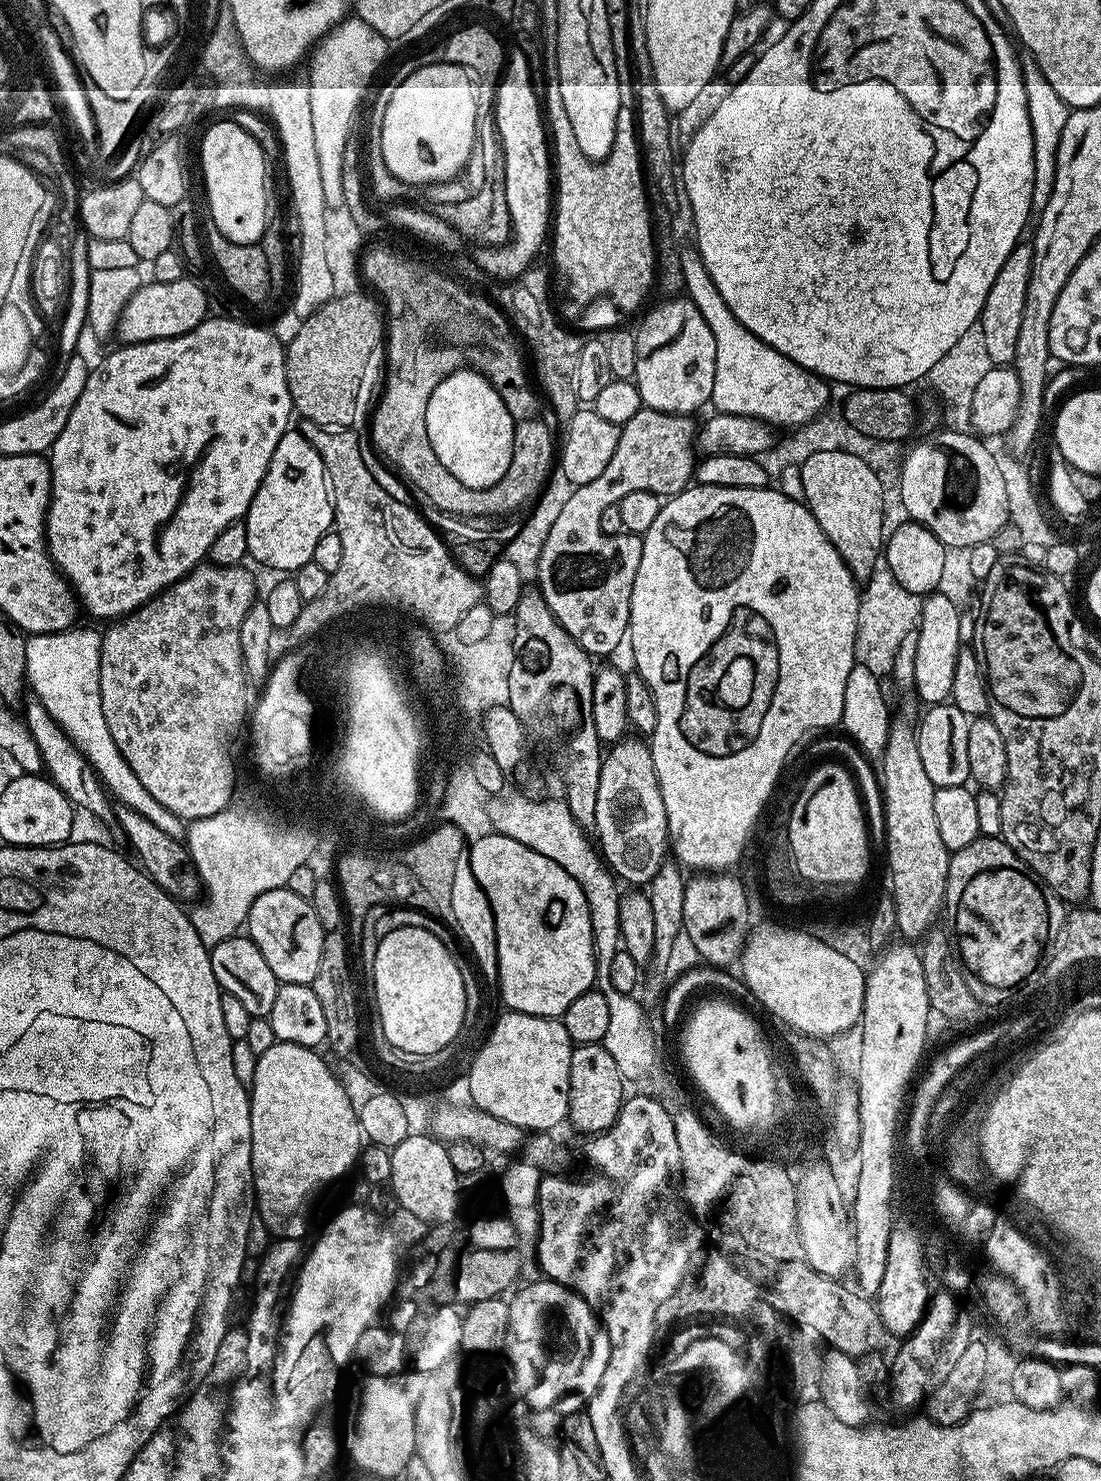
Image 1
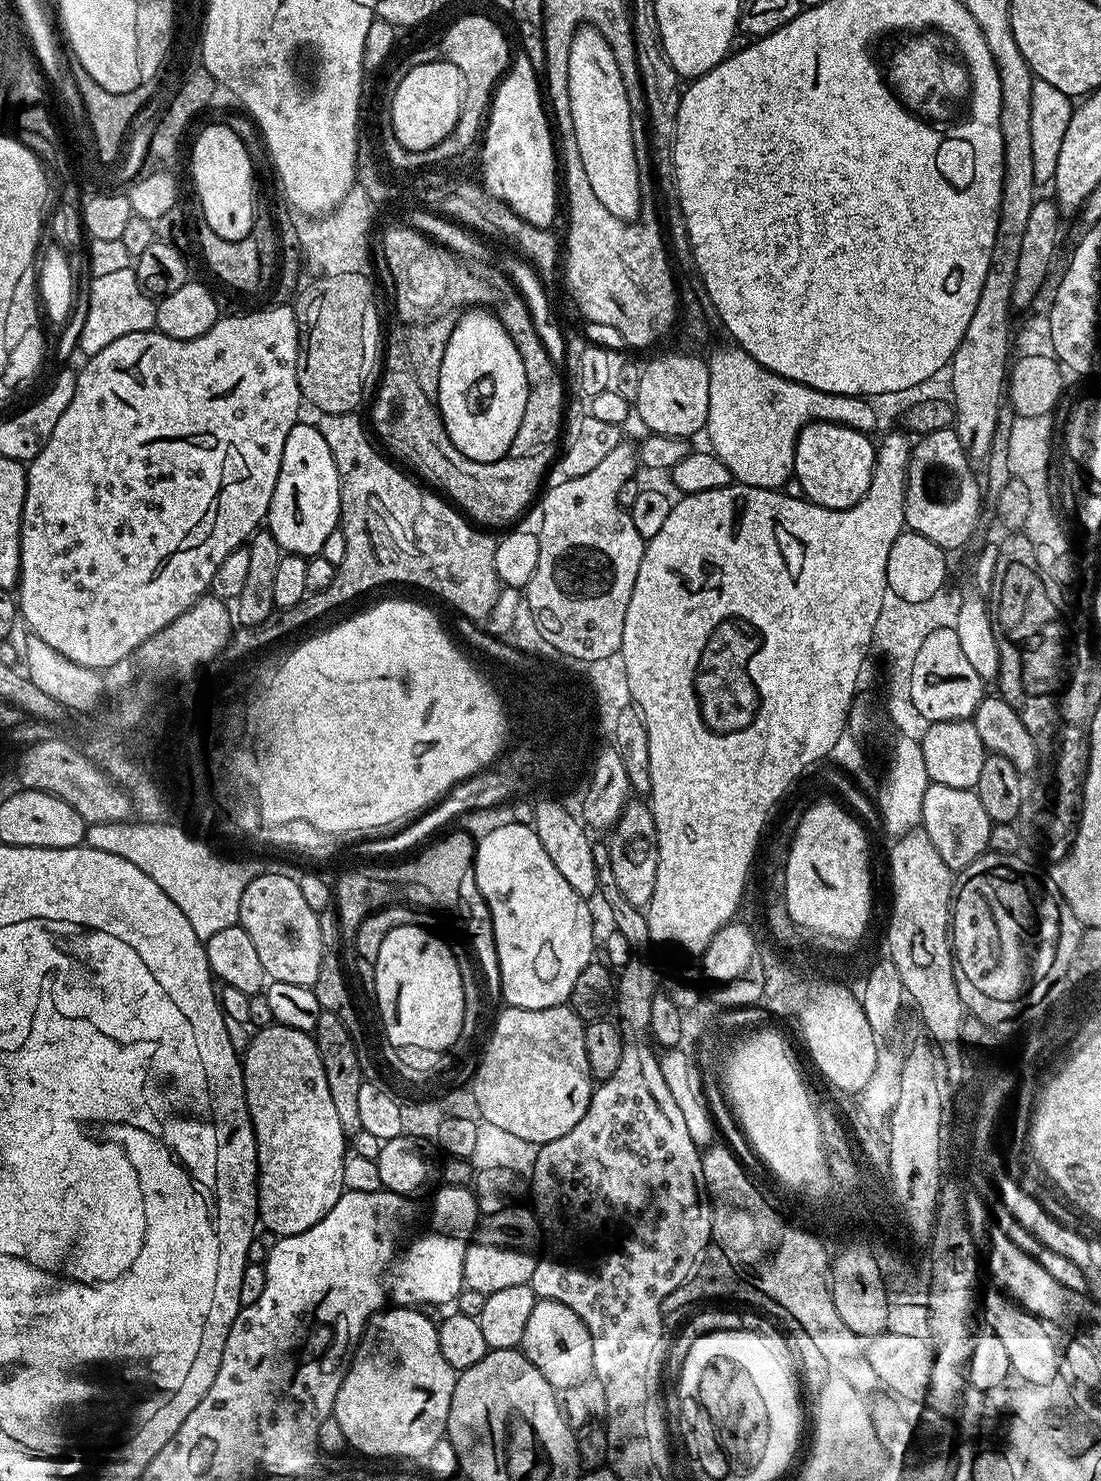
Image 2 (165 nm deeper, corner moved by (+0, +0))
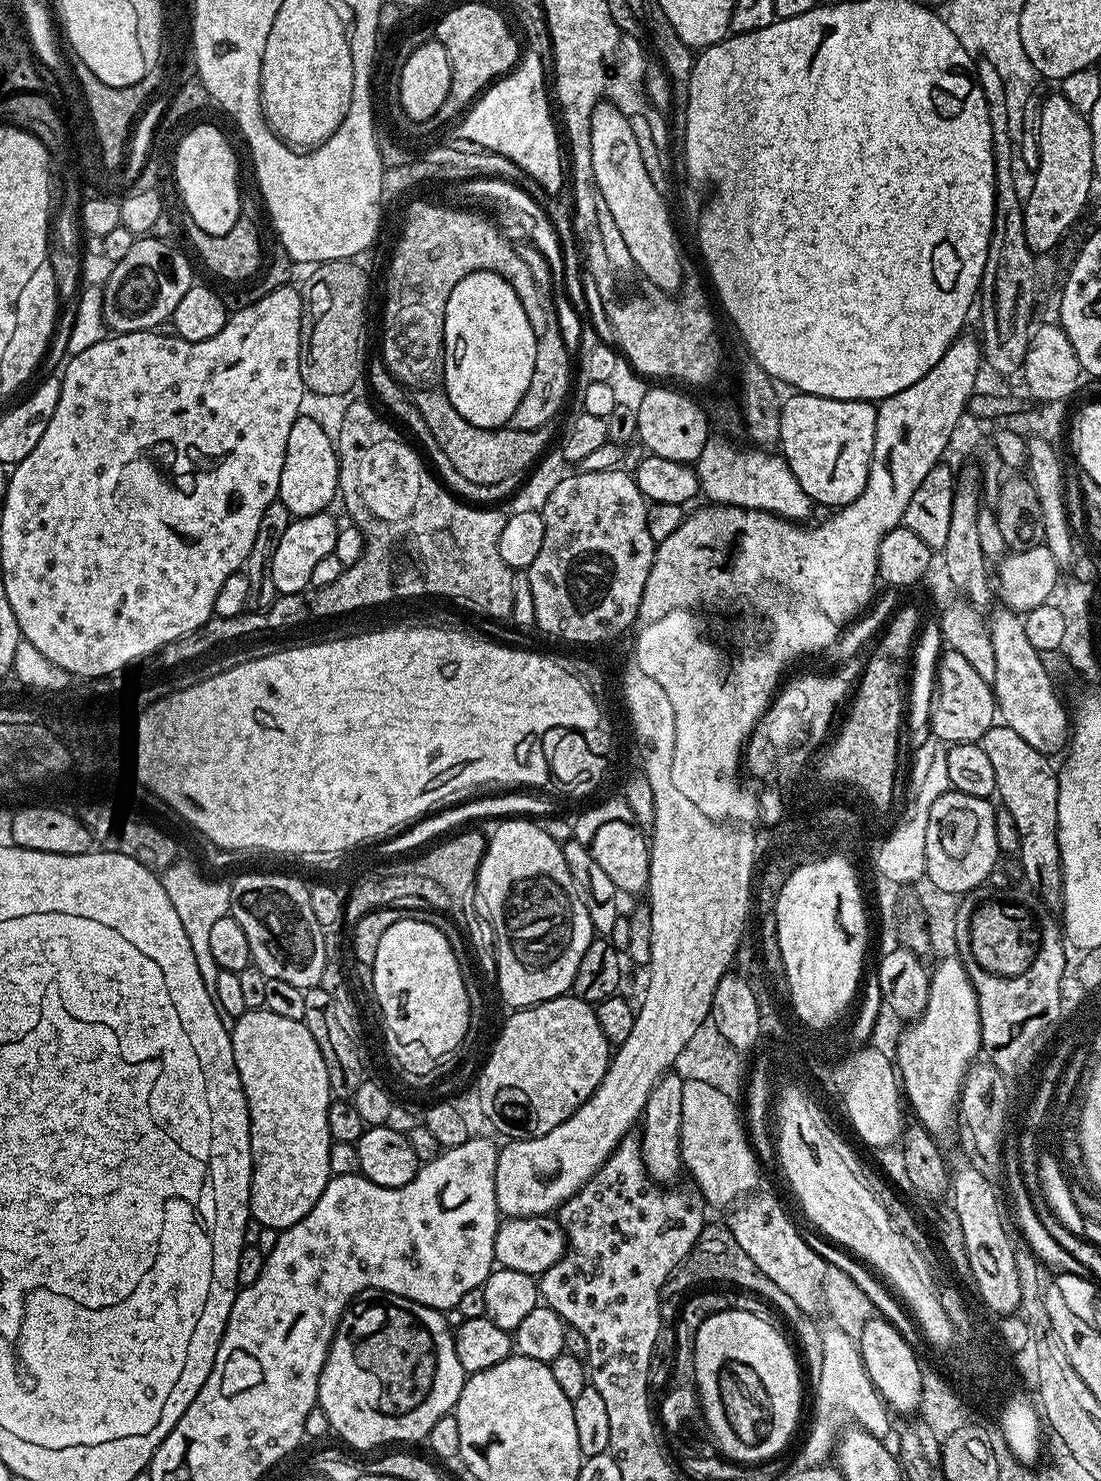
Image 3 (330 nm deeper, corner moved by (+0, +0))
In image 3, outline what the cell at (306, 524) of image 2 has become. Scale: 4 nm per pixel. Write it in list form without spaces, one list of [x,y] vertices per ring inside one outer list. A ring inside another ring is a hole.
[[[299,415],[290,426],[290,438],[286,446],[286,458],[282,466],[282,478],[280,479],[280,491],[278,498],[286,506],[286,510],[292,512],[293,517],[313,516],[319,512],[325,511],[329,507],[328,503],[338,496],[340,487],[340,461],[336,455],[336,446],[334,441],[318,426],[318,422],[313,422],[311,418]]]

